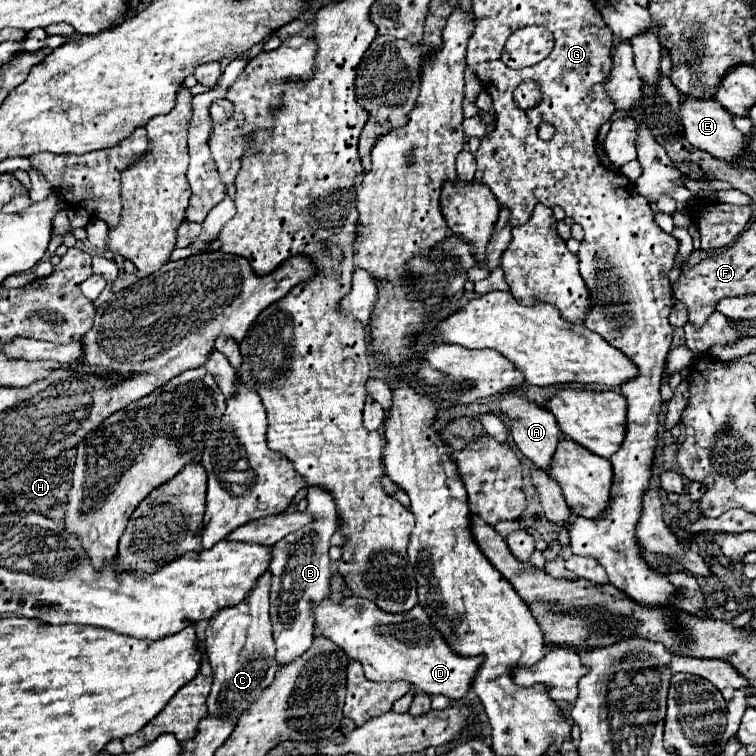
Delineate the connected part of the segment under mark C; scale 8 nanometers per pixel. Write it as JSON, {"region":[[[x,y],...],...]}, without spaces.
{"region":[[[267,570],[257,578],[251,592],[239,604],[219,610],[209,620],[205,650],[213,668],[213,686],[207,698],[207,710],[211,716],[237,720],[275,678],[275,670],[279,666],[275,662],[275,642],[271,638],[269,588],[271,574]]]}

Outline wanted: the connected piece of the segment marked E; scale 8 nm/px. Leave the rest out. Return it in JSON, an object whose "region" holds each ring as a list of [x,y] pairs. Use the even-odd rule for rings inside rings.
{"region":[[[685,96],[685,100],[679,106],[679,118],[683,122],[685,138],[695,148],[705,150],[725,162],[727,162],[727,158],[735,158],[735,154],[739,154],[739,146],[743,146],[743,134],[731,124],[731,114],[727,110],[723,110],[723,106],[719,106],[719,102],[715,102],[711,98],[705,100],[705,98]]]}

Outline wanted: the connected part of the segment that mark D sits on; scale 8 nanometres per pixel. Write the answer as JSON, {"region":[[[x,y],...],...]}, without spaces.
{"region":[[[325,598],[311,604],[317,634],[335,642],[351,660],[363,664],[365,678],[373,682],[405,680],[417,690],[427,694],[443,694],[451,700],[463,698],[469,690],[475,670],[483,662],[479,656],[457,656],[435,630],[429,616],[421,606],[415,606],[407,614],[387,614],[365,598],[343,598],[335,602]]]}

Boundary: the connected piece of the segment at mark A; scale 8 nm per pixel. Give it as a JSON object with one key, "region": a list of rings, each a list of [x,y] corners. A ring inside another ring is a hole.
{"region":[[[505,394],[499,402],[499,408],[501,408],[501,412],[505,412],[511,418],[511,434],[513,434],[513,440],[515,440],[517,448],[523,452],[523,456],[527,456],[537,468],[547,470],[553,462],[557,444],[563,436],[561,430],[559,430],[557,418],[549,410],[545,410],[541,406],[535,406],[535,402],[519,398],[515,394]]]}

